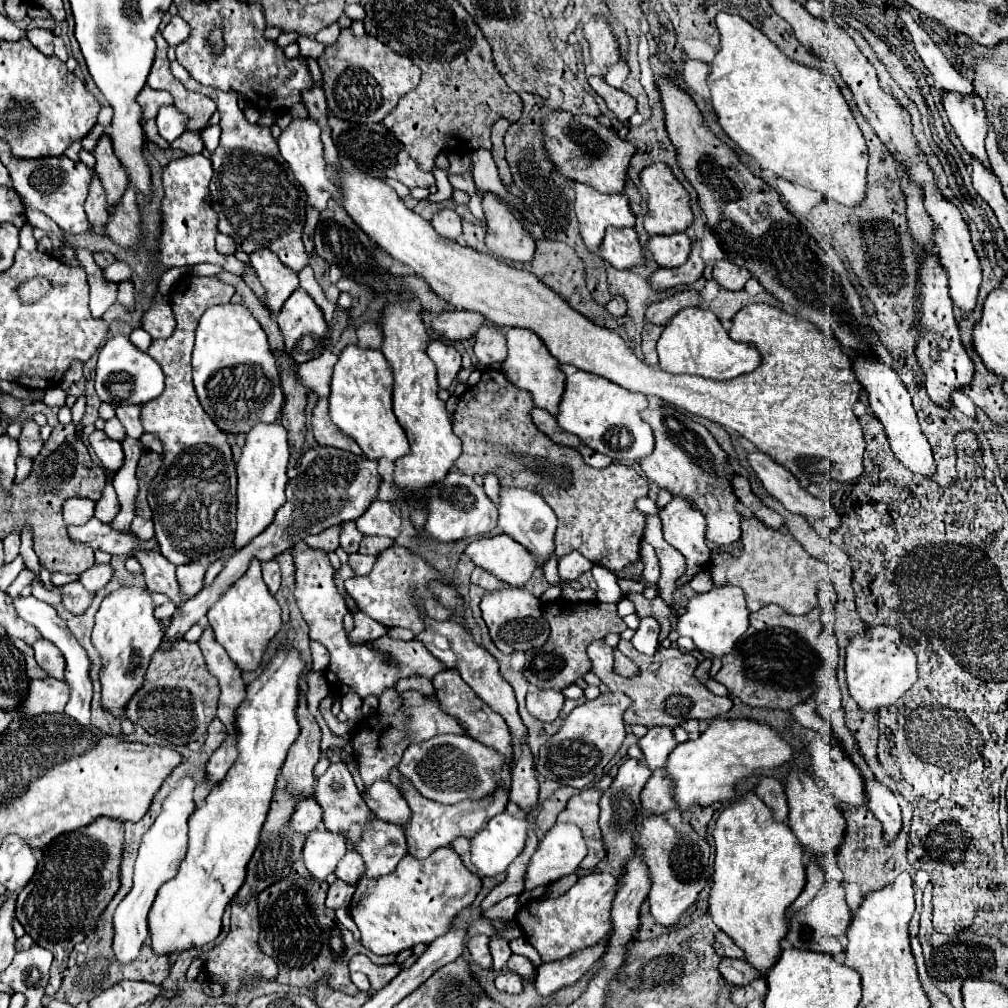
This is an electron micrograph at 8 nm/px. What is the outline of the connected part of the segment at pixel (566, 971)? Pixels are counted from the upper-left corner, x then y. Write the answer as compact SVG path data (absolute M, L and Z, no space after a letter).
M600 941L598 945L594 945L590 949L582 949L578 953L572 953L570 957L566 957L562 961L542 963L538 967L536 979L534 979L536 991L542 997L548 997L562 987L574 985L584 973L588 973L598 963L604 949L606 949L606 941Z

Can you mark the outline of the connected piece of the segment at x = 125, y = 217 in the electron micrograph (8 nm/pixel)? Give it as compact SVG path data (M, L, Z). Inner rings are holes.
M128 187L122 195L122 201L114 205L114 209L108 209L108 221L104 225L104 233L120 247L130 249L136 245L138 239L138 209L136 209L136 195L134 187Z

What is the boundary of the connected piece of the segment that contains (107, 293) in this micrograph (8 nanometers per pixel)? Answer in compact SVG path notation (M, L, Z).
M76 249L76 257L84 265L88 273L88 285L90 285L90 311L92 317L102 317L108 307L116 301L116 289L118 283L110 283L102 277L102 269L94 263L92 253L88 249Z

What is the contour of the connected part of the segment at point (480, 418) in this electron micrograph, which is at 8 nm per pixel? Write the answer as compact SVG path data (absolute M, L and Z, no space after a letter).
M482 371L480 383L476 387L470 387L460 397L458 409L452 417L452 429L462 441L462 455L456 459L454 469L470 477L492 471L498 475L500 485L522 485L526 489L540 493L558 517L558 527L554 535L554 553L558 557L570 551L580 551L592 563L602 565L614 573L626 569L638 559L638 543L644 535L646 515L636 507L636 501L638 497L648 495L648 481L640 477L632 467L626 467L616 461L604 469L594 469L586 465L578 451L556 445L546 435L542 435L542 431L536 425L532 425L530 409L534 409L530 393L518 389L516 385L510 385L502 371Z

